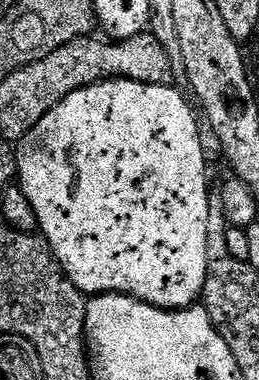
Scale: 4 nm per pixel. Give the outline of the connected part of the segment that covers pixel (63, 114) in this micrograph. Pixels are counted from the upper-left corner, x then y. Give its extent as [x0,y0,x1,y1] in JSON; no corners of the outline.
[17,80,213,310]

